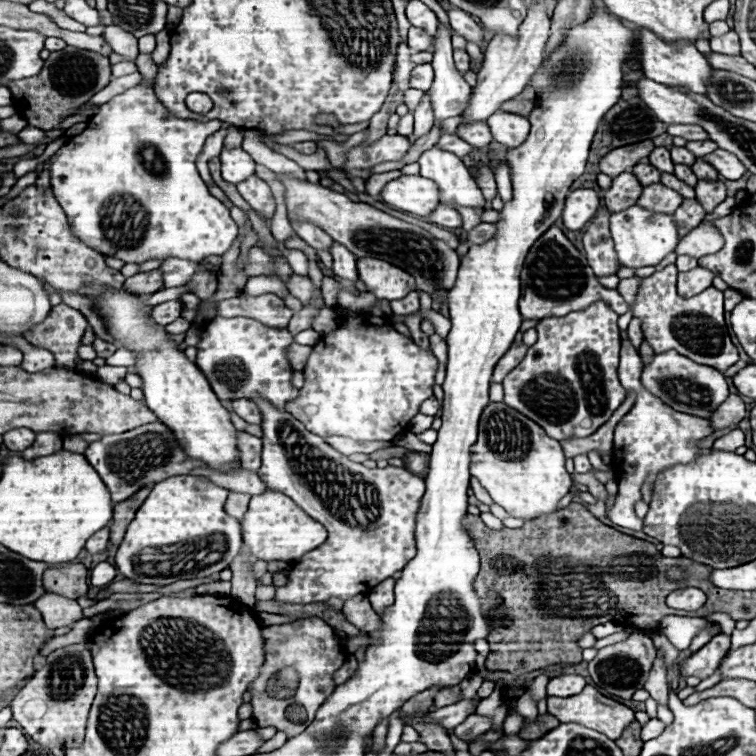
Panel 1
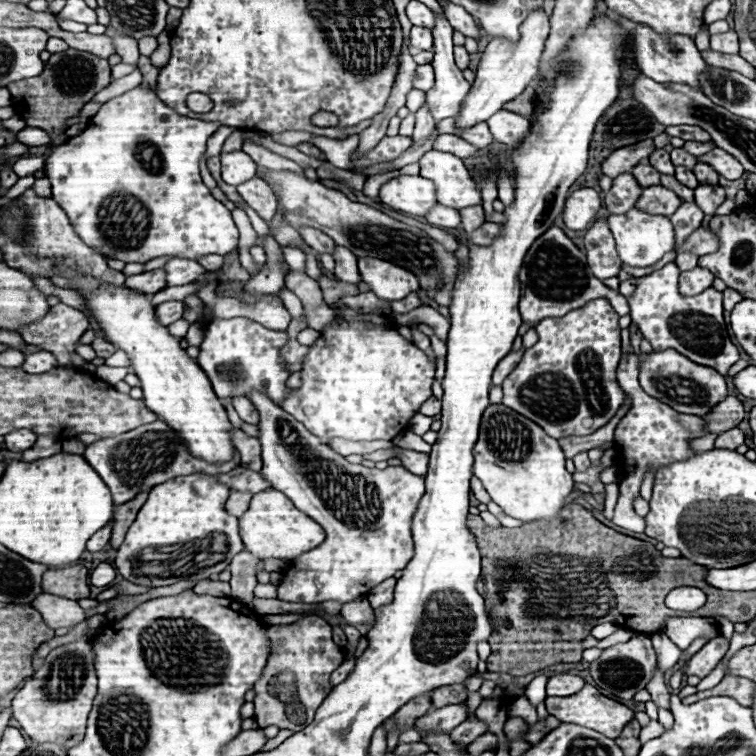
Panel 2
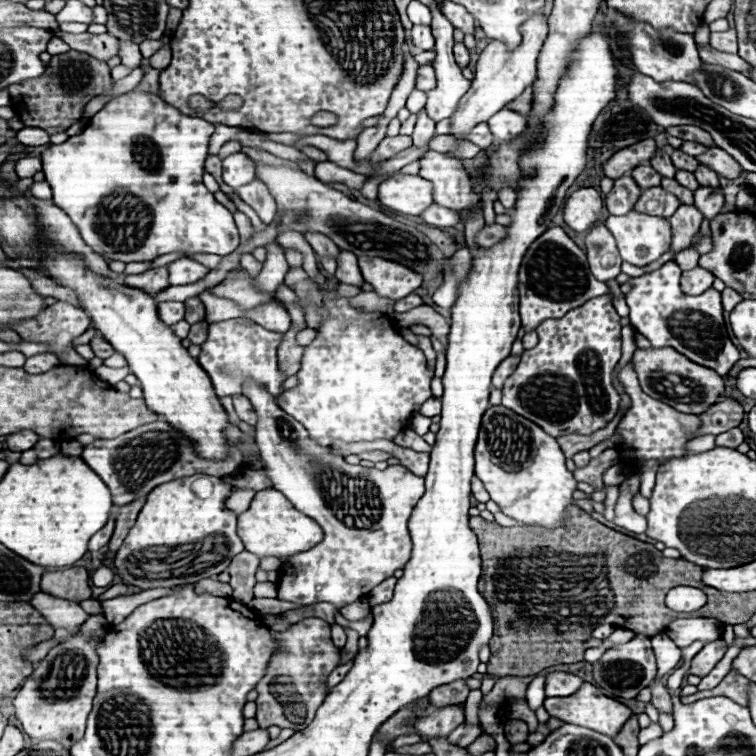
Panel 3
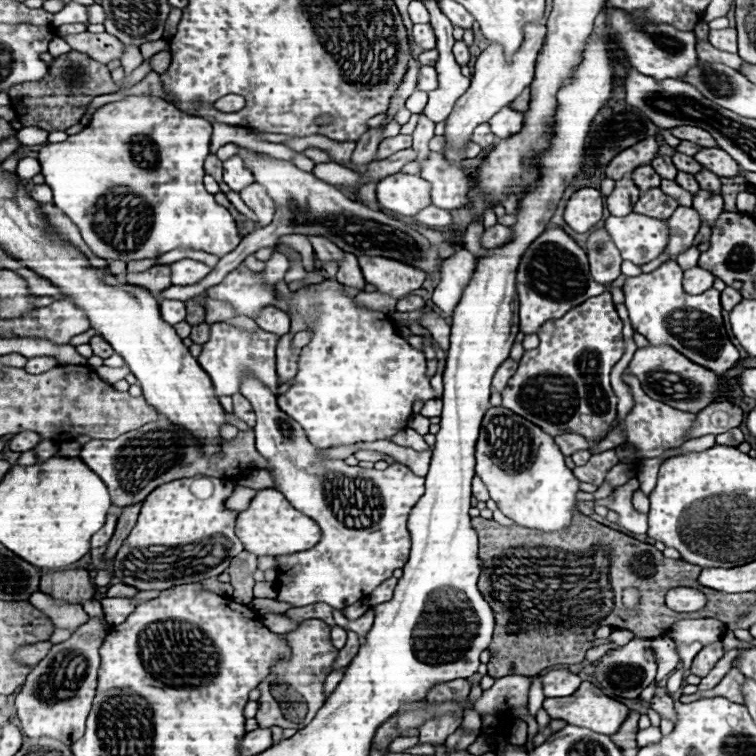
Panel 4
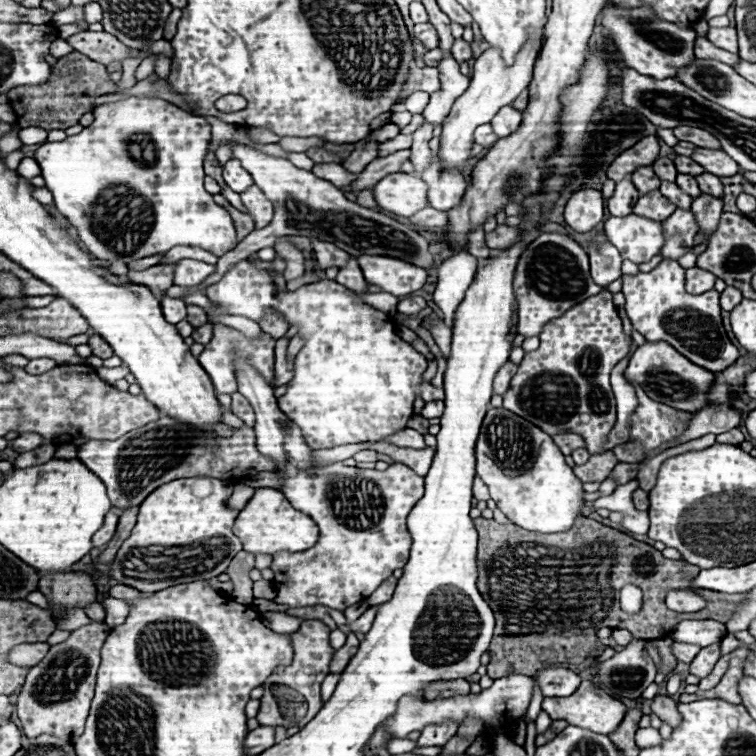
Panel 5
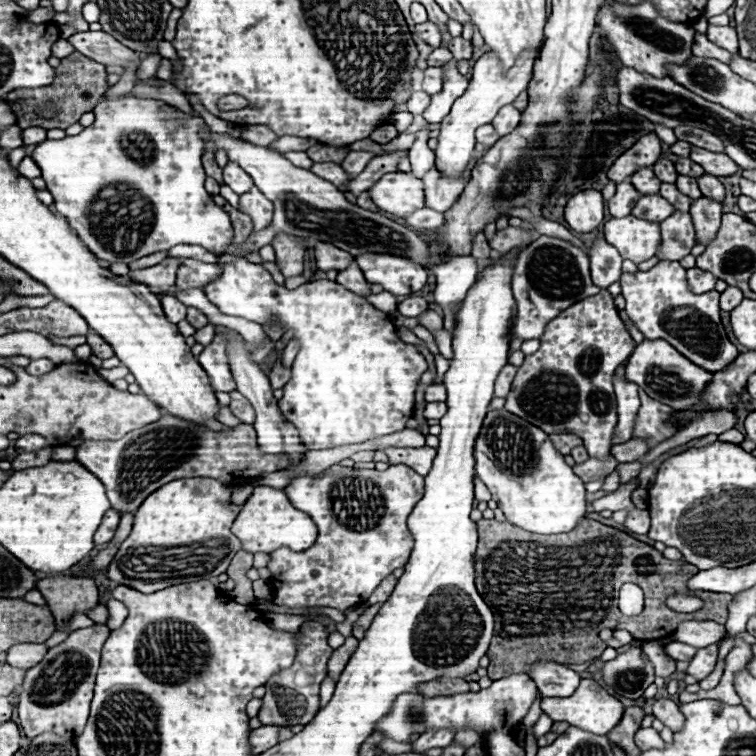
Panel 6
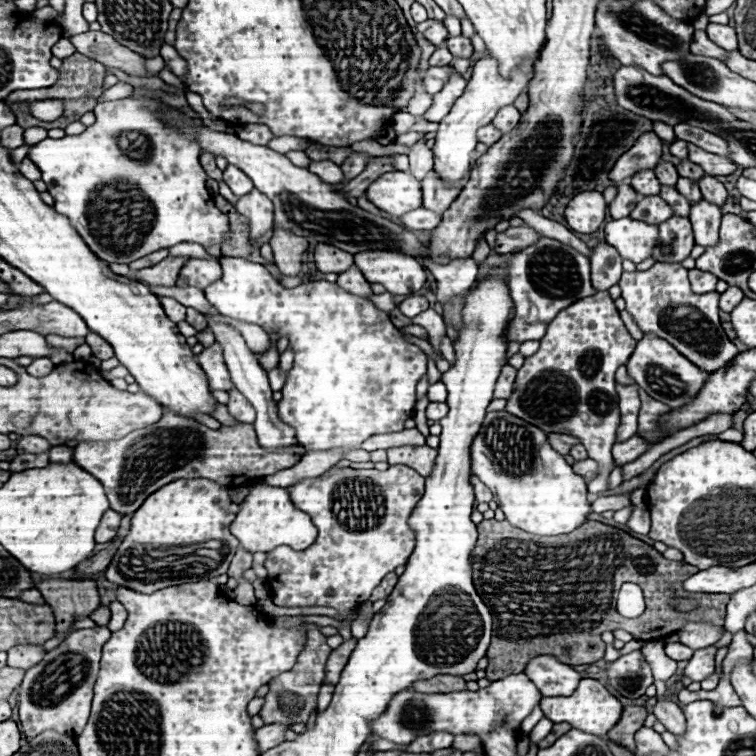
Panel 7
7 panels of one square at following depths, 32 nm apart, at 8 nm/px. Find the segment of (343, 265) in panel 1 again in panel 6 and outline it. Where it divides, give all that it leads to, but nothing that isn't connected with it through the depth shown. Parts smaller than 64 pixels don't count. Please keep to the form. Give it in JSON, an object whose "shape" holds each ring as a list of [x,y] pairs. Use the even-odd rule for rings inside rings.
{"shape":[[[352,262],[346,270],[342,270],[336,278],[338,284],[342,284],[346,290],[358,294],[358,296],[368,296],[370,294],[370,284],[364,280],[360,268],[356,262]]]}

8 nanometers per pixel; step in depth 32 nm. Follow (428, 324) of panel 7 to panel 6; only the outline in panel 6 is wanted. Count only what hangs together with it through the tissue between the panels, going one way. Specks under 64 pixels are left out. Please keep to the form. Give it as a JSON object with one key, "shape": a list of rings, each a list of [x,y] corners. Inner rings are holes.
{"shape":[[[426,310],[426,312],[420,314],[416,320],[418,320],[418,324],[422,324],[424,328],[428,328],[428,332],[430,332],[432,336],[436,336],[436,332],[440,332],[440,330],[444,328],[442,316],[436,314],[434,310]]]}

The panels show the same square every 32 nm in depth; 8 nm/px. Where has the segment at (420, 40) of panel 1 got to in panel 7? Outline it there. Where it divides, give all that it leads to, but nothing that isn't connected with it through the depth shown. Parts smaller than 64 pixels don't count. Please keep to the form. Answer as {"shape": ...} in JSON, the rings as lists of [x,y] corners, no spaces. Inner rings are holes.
{"shape":[[[424,20],[418,24],[418,30],[436,46],[442,46],[442,42],[448,38],[448,28],[438,20]]]}

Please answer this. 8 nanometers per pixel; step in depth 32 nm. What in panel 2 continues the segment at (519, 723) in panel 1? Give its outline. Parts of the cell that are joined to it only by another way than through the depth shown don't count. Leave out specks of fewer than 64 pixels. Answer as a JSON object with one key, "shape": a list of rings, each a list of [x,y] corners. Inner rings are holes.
{"shape":[[[508,718],[504,724],[504,734],[508,740],[522,740],[526,730],[528,730],[528,726],[522,718]]]}

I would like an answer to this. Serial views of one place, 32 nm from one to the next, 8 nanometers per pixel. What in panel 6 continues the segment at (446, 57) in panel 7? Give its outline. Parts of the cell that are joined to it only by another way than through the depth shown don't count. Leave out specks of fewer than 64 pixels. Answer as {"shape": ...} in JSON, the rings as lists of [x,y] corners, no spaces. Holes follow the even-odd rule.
{"shape":[[[436,48],[430,56],[428,56],[428,66],[442,66],[448,60],[452,60],[452,54],[446,48]]]}

